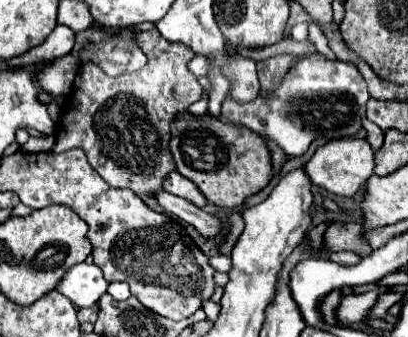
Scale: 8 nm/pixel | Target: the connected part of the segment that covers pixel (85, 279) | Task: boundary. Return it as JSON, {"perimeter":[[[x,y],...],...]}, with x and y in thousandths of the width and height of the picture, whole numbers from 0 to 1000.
{"perimeter":[[[199,777],[179,789],[164,819],[154,819],[145,843],[145,866],[164,878],[184,908],[228,908],[238,890],[262,866],[262,831],[252,825],[252,807],[233,783]]]}

